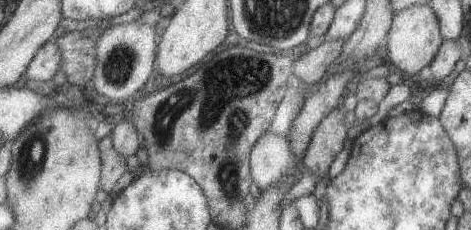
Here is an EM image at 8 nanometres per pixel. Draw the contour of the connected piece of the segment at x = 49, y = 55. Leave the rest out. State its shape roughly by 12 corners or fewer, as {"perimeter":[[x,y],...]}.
{"perimeter":[[46,41],[25,71],[29,83],[52,81],[62,55]]}

